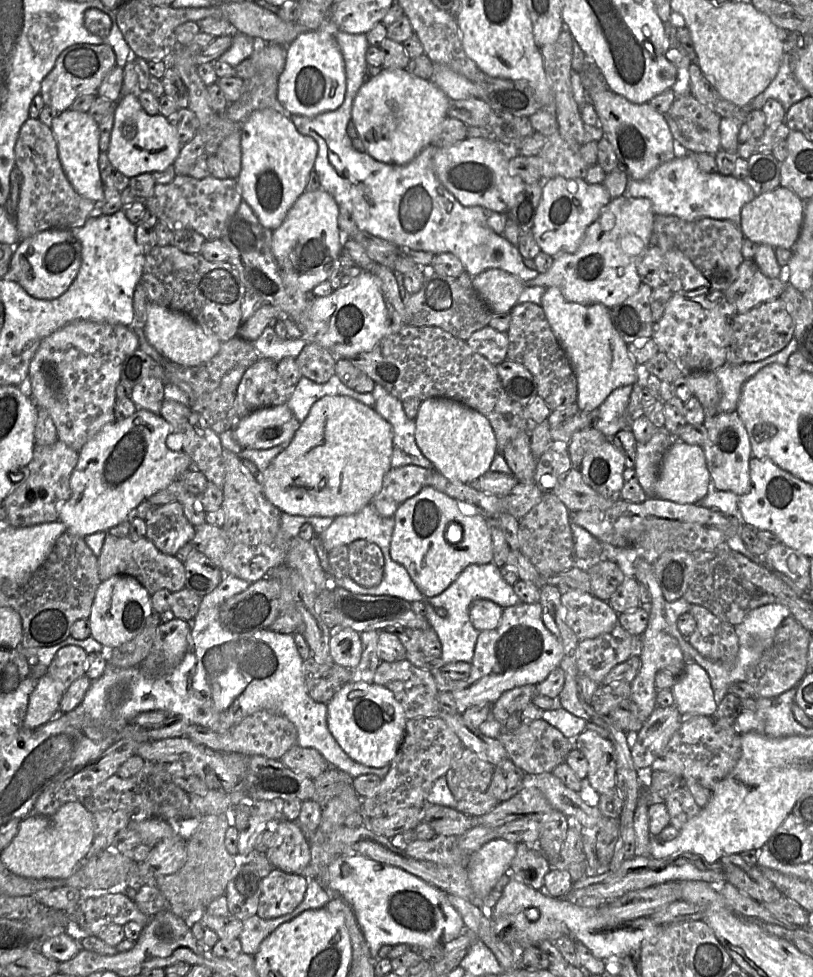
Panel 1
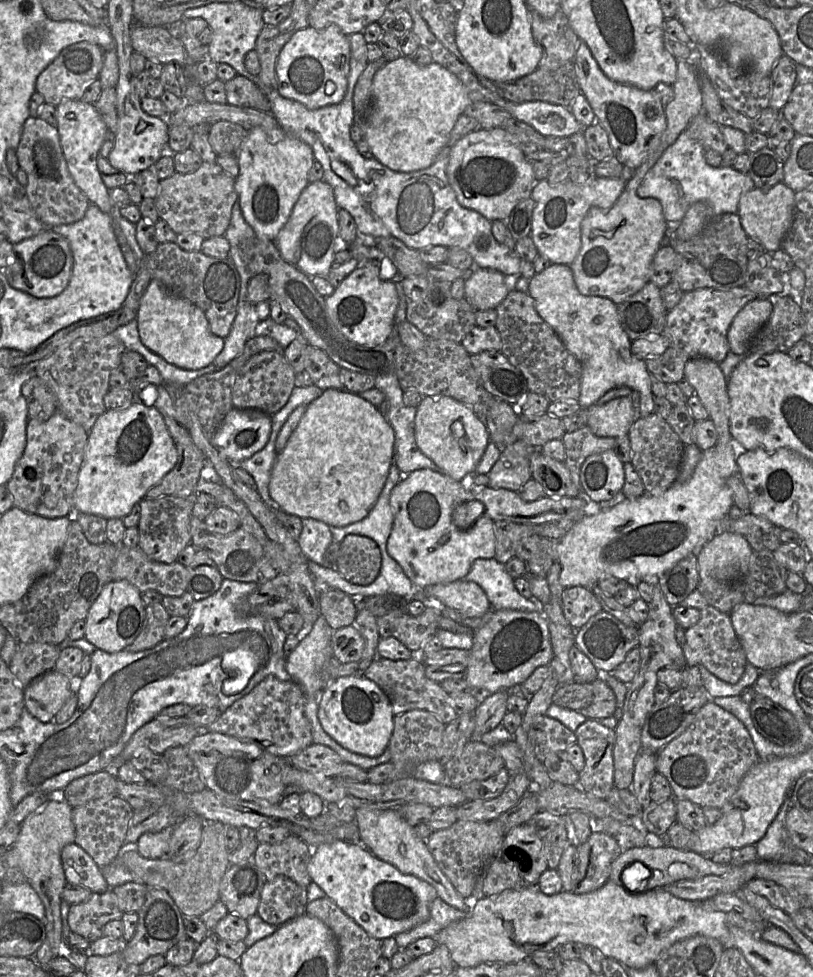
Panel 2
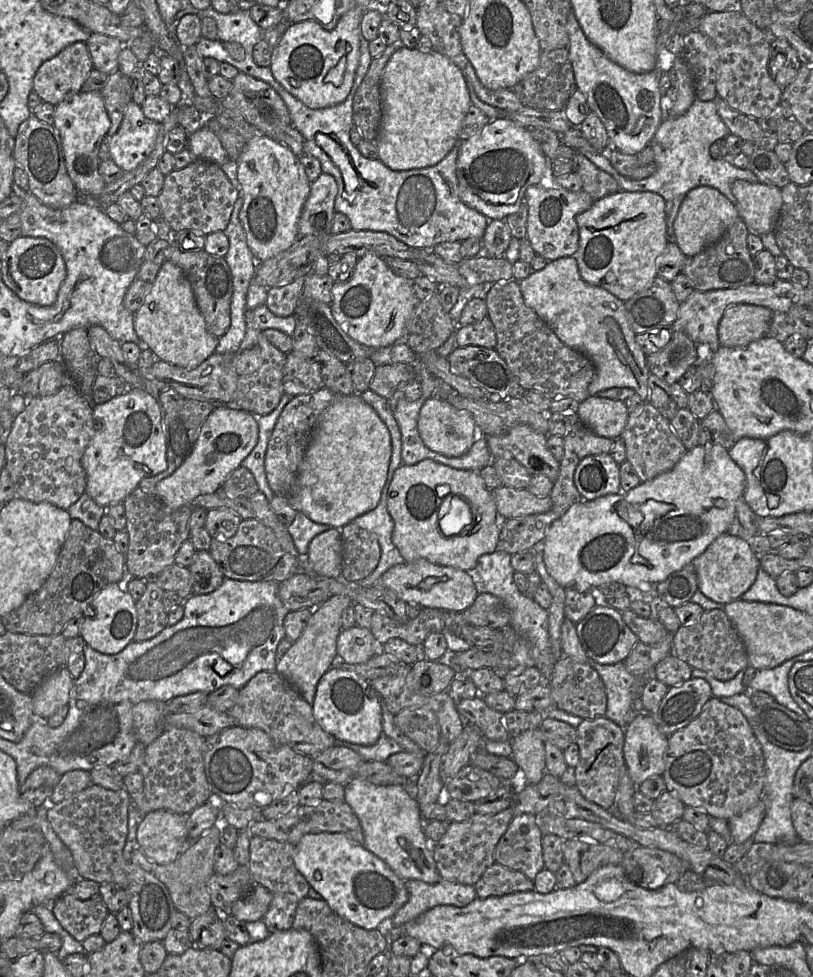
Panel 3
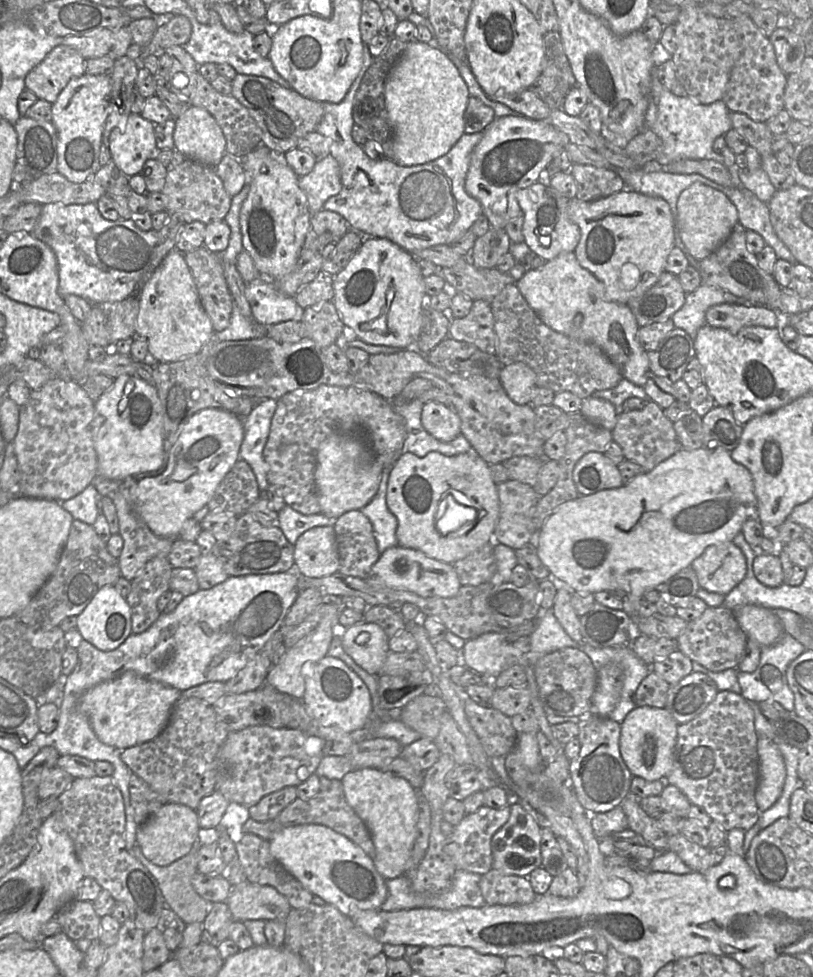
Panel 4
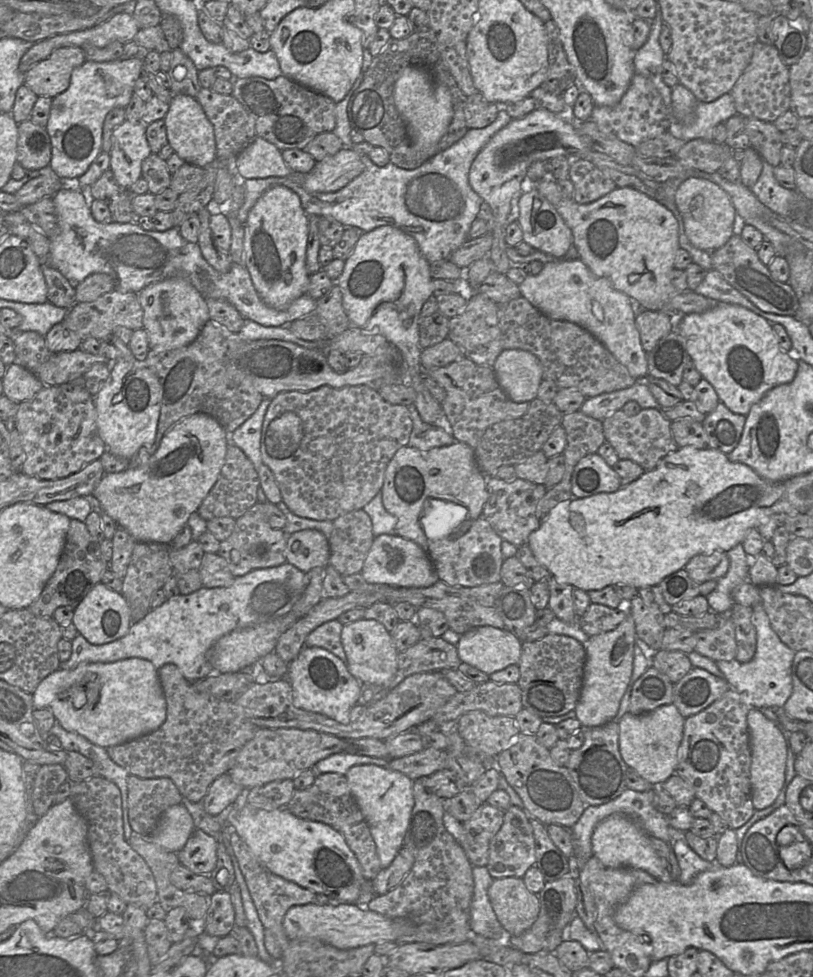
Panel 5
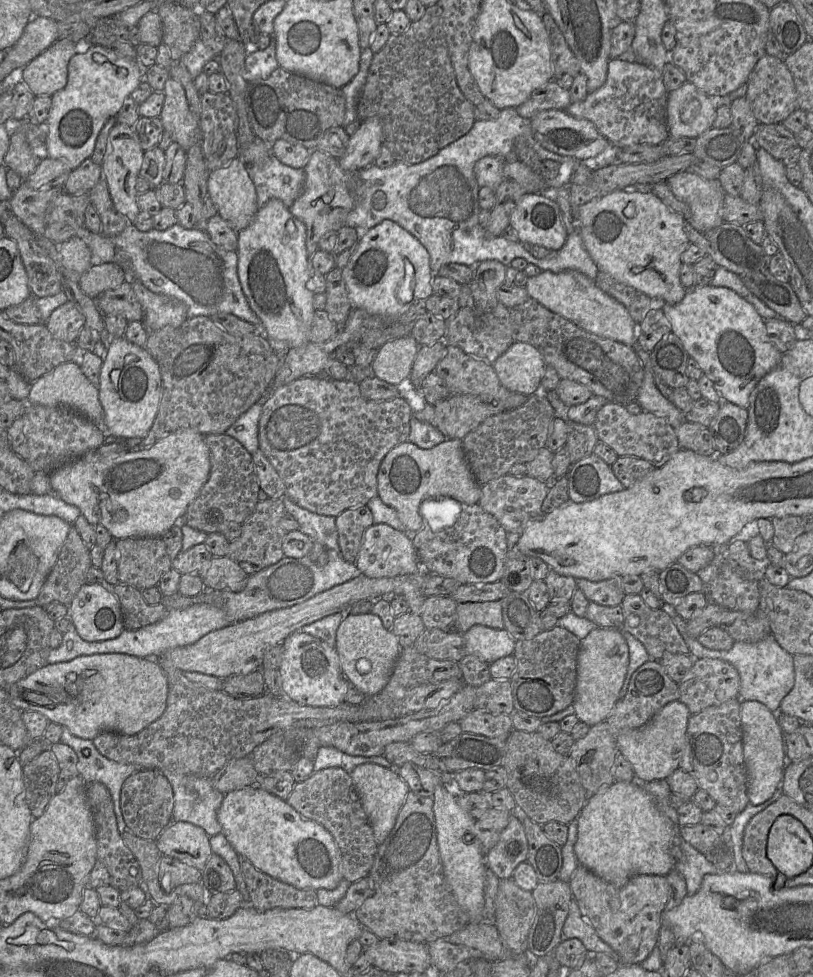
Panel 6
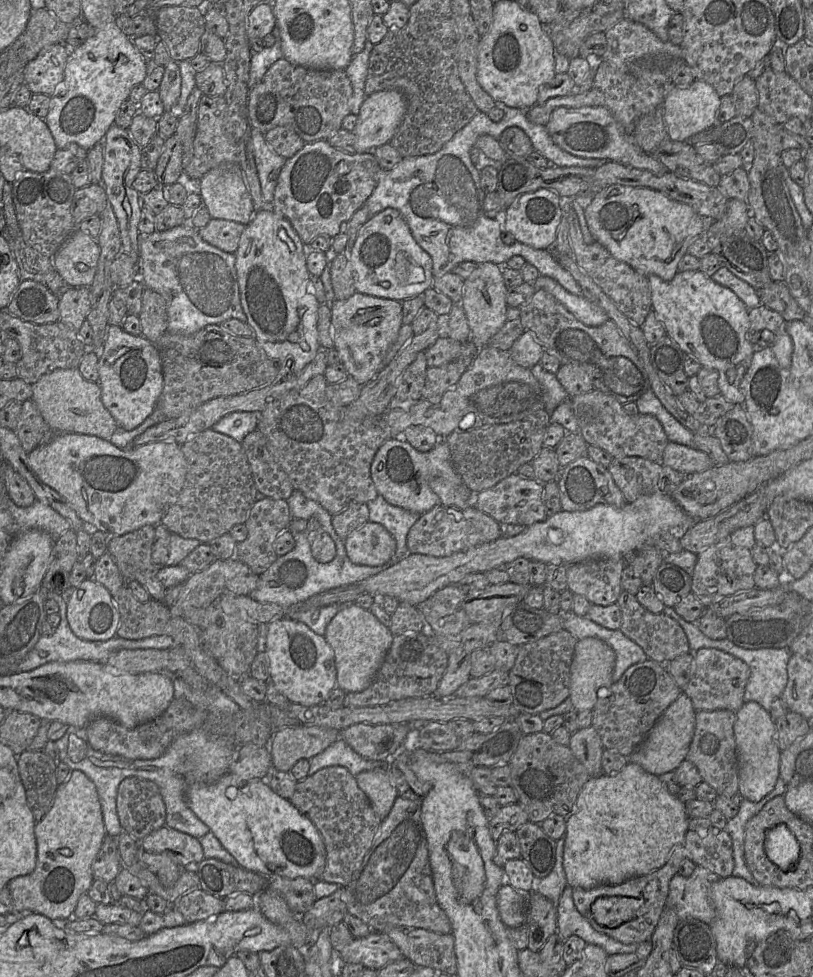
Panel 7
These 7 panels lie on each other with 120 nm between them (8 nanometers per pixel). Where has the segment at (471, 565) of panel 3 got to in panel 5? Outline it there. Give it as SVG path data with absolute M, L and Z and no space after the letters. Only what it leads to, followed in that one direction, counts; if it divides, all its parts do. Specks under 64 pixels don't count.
M464 442L430 450L407 445L401 447L387 465L381 488L382 501L386 511L397 518L396 535L416 543L427 552L429 540L420 524L426 501L439 498L466 507L466 520L450 534L461 536L483 514L489 497L486 483L487 476L477 465L474 449Z

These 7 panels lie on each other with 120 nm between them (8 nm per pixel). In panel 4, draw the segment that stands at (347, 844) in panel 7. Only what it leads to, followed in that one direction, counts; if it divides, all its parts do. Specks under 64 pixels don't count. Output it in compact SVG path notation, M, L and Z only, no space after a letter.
M330 780L332 780L332 783L328 790L320 791L314 797L307 800L297 797L272 820L258 822L248 819L243 824L243 834L255 834L263 839L270 840L275 833L287 827L305 824L324 825L347 837L374 861L375 847L367 826L346 801L341 780Z

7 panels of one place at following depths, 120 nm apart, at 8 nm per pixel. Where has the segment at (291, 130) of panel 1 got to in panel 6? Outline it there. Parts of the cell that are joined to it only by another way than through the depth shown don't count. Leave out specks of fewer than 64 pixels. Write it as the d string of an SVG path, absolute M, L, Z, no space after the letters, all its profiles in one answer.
M279 199L259 208L253 221L238 233L238 277L252 311L261 321L270 346L278 355L309 342L314 318L306 226Z

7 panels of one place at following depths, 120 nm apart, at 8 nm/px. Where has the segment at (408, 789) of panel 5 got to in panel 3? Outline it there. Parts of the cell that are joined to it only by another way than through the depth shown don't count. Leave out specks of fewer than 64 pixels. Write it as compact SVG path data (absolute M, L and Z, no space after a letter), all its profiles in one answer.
M353 777L344 785L344 790L345 801L361 823L364 834L363 845L367 850L383 860L404 881L421 880L428 884L435 884L442 879L432 853L432 846L436 841L426 838L418 802L409 795L403 785L376 785L365 779Z

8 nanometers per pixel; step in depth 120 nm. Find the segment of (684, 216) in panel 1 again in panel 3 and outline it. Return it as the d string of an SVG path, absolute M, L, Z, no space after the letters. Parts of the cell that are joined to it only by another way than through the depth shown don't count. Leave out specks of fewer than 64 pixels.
M696 99L684 115L667 118L659 125L649 144L654 151L654 163L657 170L644 179L633 180L619 174L612 166L607 151L585 151L583 155L598 168L610 174L617 181L619 190L650 191L662 196L665 200L667 241L675 243L674 221L683 199L691 189L698 186L710 186L717 189L736 206L737 199L731 191L733 181L740 179L750 183L758 182L757 177L749 168L739 169L731 162L711 157L710 146L714 142L726 138L729 134L728 127L717 112L715 101Z

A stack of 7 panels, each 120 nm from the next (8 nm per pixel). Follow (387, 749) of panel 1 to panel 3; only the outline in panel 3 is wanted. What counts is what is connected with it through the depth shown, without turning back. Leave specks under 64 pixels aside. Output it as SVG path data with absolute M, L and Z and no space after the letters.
M330 668L319 680L312 706L313 715L322 729L337 741L344 741L362 746L373 745L383 732L380 697L371 686L371 681L356 673L341 668Z

